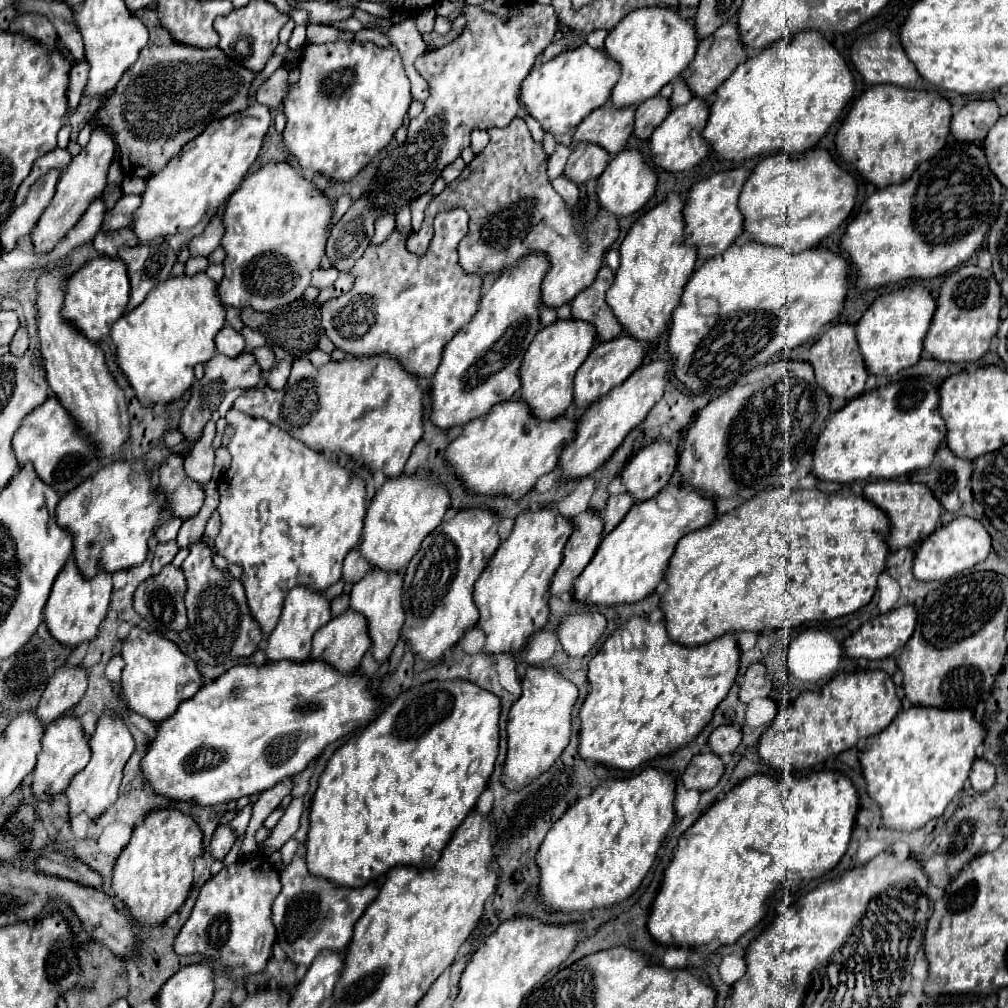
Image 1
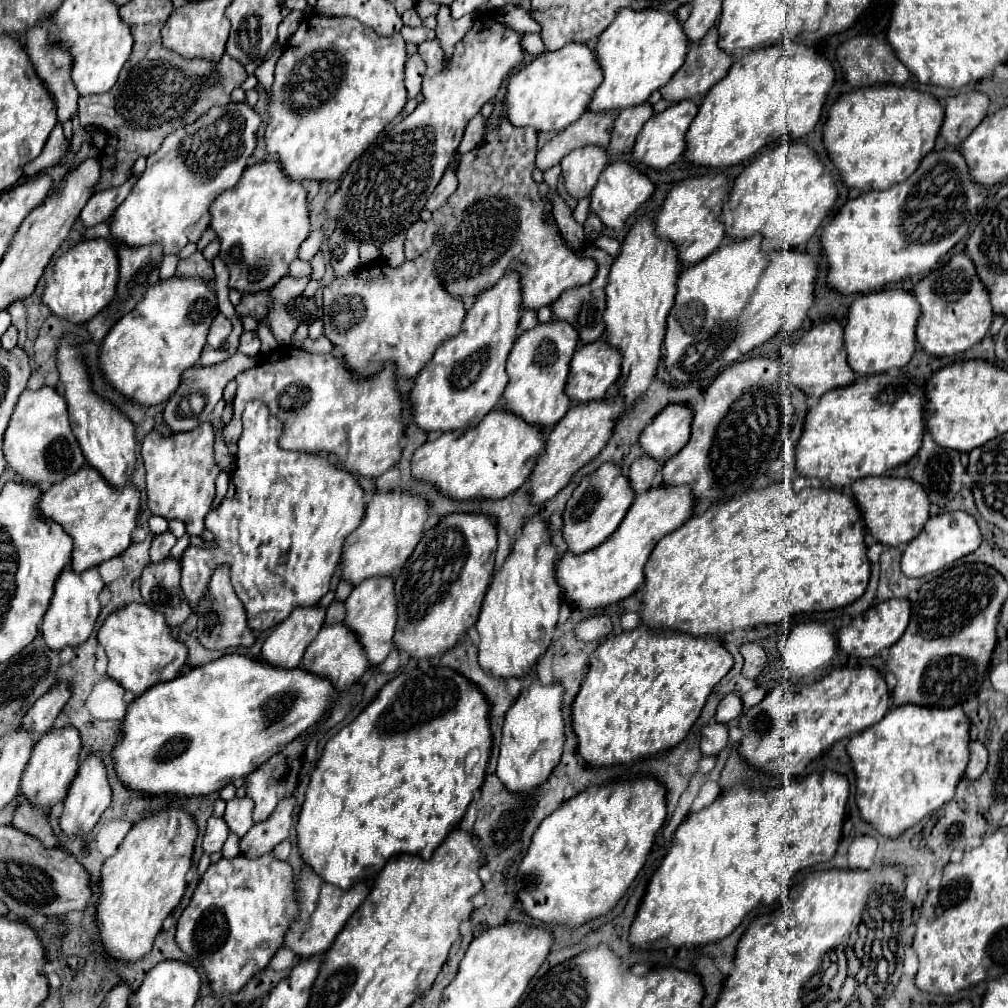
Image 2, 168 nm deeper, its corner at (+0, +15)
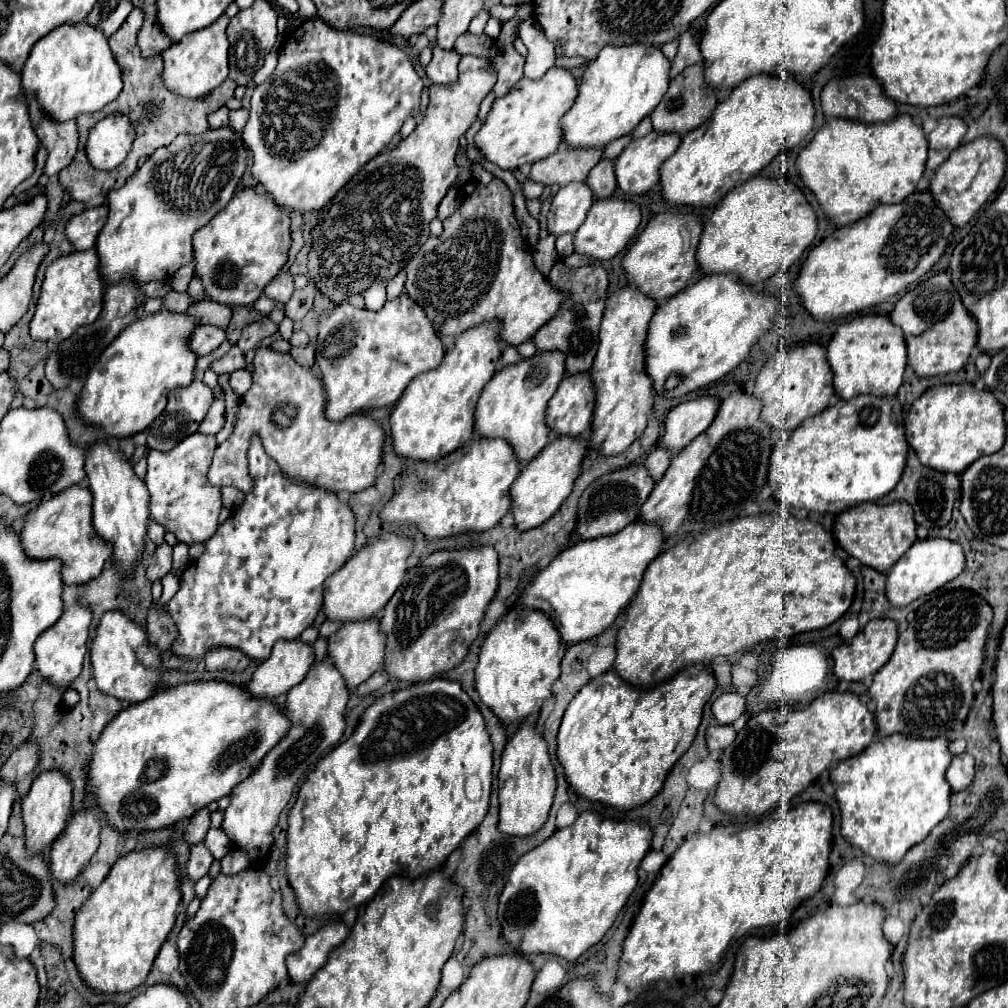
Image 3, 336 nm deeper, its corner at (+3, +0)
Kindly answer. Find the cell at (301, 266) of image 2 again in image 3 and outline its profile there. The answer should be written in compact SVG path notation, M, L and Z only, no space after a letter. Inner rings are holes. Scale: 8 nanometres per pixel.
M281 272L277 278L271 280L271 284L265 288L265 294L281 304L287 304L287 300L293 294L293 276L289 272Z

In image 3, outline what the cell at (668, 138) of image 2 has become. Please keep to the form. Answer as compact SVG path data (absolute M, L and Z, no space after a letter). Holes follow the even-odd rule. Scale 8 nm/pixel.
M649 132L643 138L635 138L615 160L615 174L617 184L625 194L643 194L651 190L659 182L659 170L661 164L675 154L675 150L681 144L681 136L671 136L671 132Z

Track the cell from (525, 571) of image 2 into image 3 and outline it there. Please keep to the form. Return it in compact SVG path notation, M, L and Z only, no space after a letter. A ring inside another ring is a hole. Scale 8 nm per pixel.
M511 608L481 640L479 662L475 668L475 688L483 704L509 724L513 720L535 720L541 704L551 698L551 686L559 678L561 636L545 612Z

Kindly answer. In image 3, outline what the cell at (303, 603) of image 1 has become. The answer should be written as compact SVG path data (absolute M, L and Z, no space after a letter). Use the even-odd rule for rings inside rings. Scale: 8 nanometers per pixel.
M279 640L271 656L255 670L247 690L259 698L279 698L297 686L315 662L313 646L301 640Z

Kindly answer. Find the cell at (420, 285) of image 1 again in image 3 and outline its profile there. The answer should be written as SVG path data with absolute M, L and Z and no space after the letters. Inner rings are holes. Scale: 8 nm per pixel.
M405 292L395 300L387 300L377 312L367 308L343 310L343 304L325 310L319 316L315 348L315 362L327 392L329 420L343 420L353 412L367 412L397 402L417 374L435 368L445 356L435 326Z

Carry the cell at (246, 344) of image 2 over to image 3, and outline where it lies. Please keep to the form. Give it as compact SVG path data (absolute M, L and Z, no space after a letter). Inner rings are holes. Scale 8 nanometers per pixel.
M233 346L223 358L215 360L211 364L211 368L217 372L217 374L225 374L225 372L235 372L235 370L241 370L241 368L247 368L247 362L245 362L245 354Z

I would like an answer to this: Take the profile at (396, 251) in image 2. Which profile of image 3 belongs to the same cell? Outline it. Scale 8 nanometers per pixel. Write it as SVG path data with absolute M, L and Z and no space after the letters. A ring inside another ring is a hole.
M399 272L399 276L393 276L393 278L387 282L387 300L393 300L393 298L397 298L397 296L403 292L403 288L405 288L405 278L407 278L407 274L405 274L405 272Z

